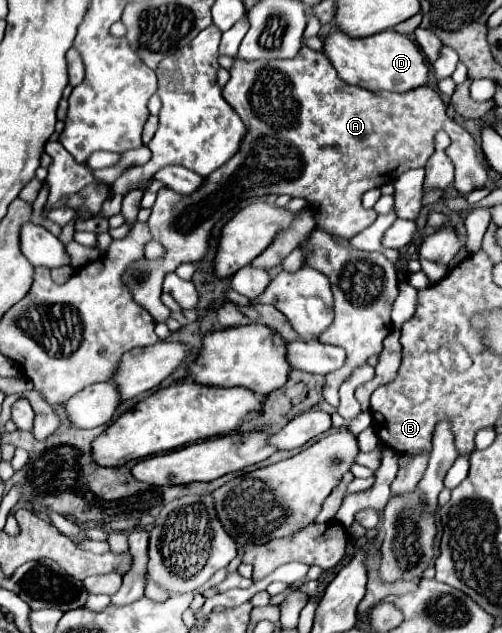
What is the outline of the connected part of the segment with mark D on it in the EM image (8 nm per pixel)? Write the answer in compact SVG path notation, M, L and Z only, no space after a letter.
M393 29L371 35L367 39L351 39L345 33L335 31L325 37L323 53L331 59L333 67L345 83L357 85L367 91L405 93L427 85L429 81L429 63L421 53L419 45L411 37L401 35Z

